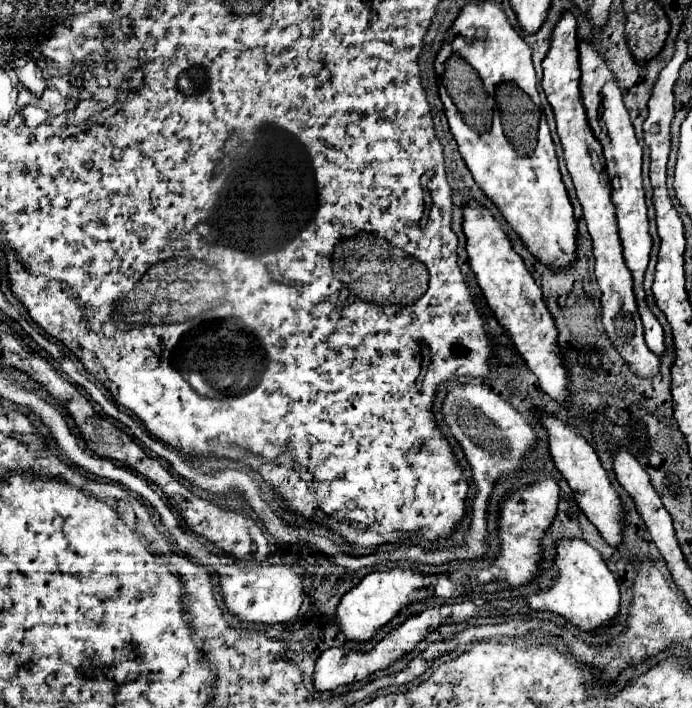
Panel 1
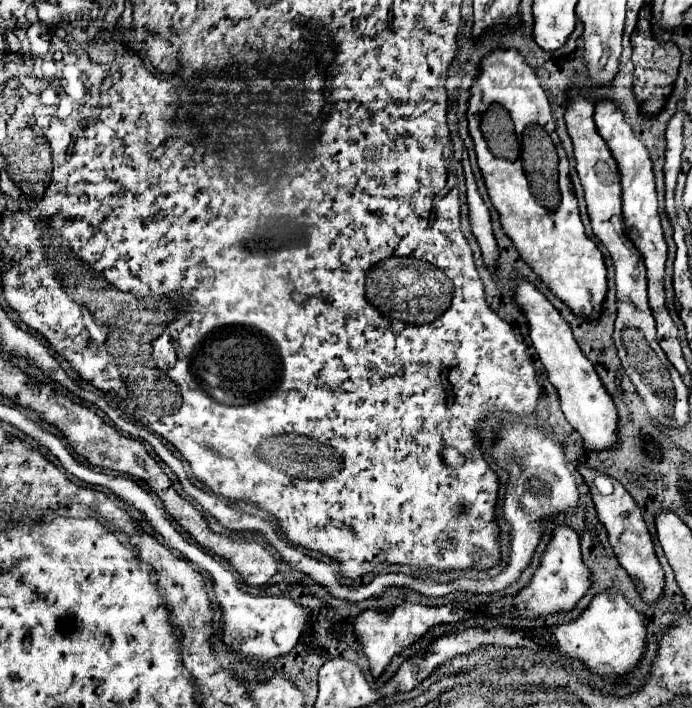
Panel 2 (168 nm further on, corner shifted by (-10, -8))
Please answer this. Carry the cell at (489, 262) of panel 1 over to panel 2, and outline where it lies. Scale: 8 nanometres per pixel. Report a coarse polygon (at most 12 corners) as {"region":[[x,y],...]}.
{"region":[[527,280],[517,302],[567,422],[591,452],[619,414],[569,324]]}

